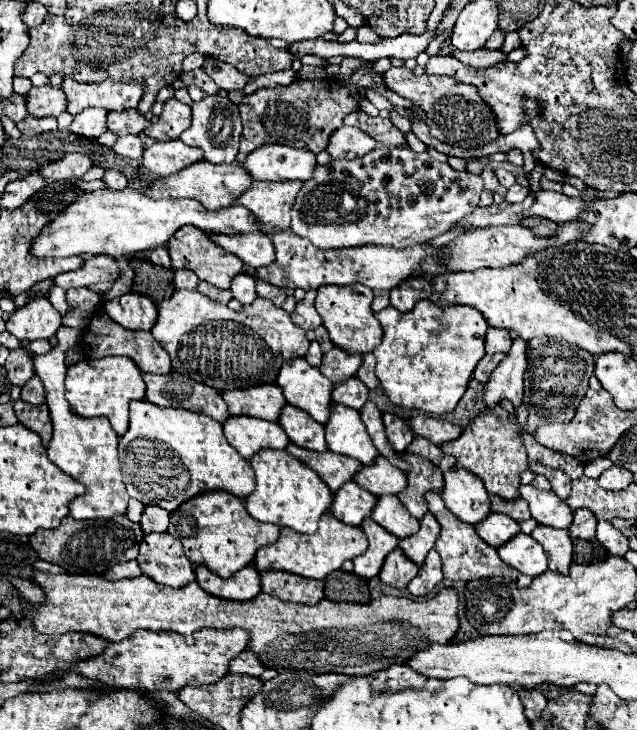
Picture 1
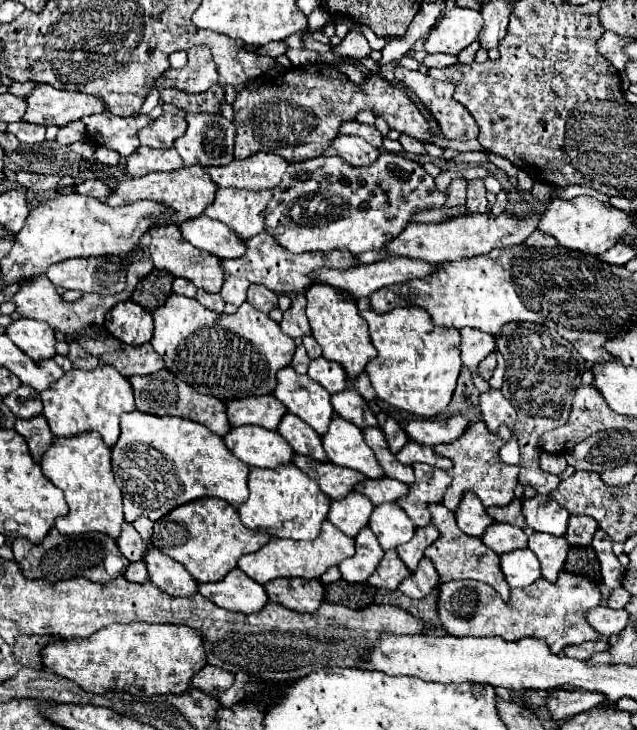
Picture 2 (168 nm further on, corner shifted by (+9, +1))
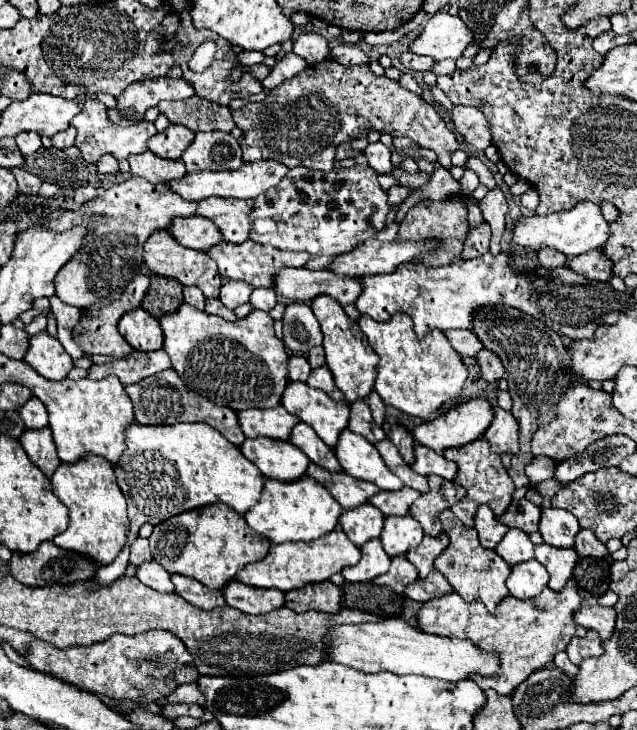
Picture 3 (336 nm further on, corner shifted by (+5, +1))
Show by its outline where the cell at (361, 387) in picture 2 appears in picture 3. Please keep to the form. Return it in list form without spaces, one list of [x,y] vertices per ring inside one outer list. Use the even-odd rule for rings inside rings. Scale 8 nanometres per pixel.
[[[372,391],[366,399],[364,399],[368,405],[370,405],[370,409],[372,409],[372,417],[374,417],[374,421],[378,423],[378,425],[382,425],[382,421],[384,421],[384,403],[382,403],[382,399],[380,399],[380,395],[376,393],[376,391]]]

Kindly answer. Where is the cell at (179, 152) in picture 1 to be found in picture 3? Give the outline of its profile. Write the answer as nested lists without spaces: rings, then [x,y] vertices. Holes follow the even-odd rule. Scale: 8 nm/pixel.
[[[144,151],[140,155],[130,155],[128,157],[130,171],[132,175],[144,177],[150,183],[160,183],[160,181],[172,181],[172,179],[182,179],[186,175],[186,165],[182,159],[162,159],[154,155],[152,151]]]

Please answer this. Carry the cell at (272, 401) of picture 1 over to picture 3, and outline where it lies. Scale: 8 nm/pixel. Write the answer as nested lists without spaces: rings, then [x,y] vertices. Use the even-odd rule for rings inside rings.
[[[282,405],[274,409],[246,409],[238,413],[240,427],[246,437],[272,437],[286,441],[292,427],[298,423],[294,415],[290,415]]]

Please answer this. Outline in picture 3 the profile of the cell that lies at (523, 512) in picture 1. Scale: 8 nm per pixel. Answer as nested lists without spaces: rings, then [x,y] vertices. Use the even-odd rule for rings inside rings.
[[[520,499],[520,501],[512,501],[510,507],[506,509],[506,513],[500,517],[500,521],[506,527],[516,527],[522,529],[524,533],[534,533],[538,531],[538,521],[540,521],[540,507],[536,507],[534,503],[530,503],[528,499]]]

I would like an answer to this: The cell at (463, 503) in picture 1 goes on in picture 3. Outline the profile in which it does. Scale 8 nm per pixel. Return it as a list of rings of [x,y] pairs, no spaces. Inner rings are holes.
[[[486,505],[478,507],[478,511],[476,511],[474,529],[478,531],[480,543],[482,543],[482,547],[486,547],[486,549],[494,549],[494,547],[500,543],[500,539],[506,535],[506,531],[508,531],[502,523],[498,523],[496,515],[494,515],[494,513],[490,511],[490,507],[486,507]]]

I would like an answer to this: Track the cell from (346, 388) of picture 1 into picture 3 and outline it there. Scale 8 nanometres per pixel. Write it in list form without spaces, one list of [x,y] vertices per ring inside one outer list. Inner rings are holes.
[[[358,399],[354,403],[350,403],[350,421],[348,421],[348,429],[366,437],[370,443],[378,443],[382,441],[386,435],[382,431],[382,427],[378,427],[372,419],[370,407],[366,405],[364,399]]]

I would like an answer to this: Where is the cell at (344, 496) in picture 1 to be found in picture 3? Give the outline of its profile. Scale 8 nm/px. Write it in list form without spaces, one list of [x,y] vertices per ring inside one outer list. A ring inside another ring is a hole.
[[[362,503],[362,507],[354,507],[340,515],[342,531],[358,547],[362,547],[368,539],[378,537],[382,533],[382,525],[384,525],[384,515],[372,503]]]

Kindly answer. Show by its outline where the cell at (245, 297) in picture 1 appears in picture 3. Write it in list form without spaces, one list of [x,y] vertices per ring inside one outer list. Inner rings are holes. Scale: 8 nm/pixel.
[[[224,281],[222,289],[220,289],[220,301],[228,307],[228,309],[236,309],[242,303],[248,303],[252,293],[252,287],[248,283],[238,283],[238,281]]]

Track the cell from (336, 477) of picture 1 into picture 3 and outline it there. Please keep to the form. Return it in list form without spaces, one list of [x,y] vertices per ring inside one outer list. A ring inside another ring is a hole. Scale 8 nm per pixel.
[[[316,463],[308,465],[308,475],[322,483],[344,509],[354,509],[378,493],[378,487],[374,487],[374,483],[354,479],[352,475],[344,475],[344,471],[326,471]]]

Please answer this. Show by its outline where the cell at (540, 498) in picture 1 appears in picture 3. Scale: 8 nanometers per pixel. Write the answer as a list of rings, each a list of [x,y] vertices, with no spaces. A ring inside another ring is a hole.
[[[556,507],[542,509],[540,533],[544,537],[544,543],[552,547],[570,547],[574,545],[574,537],[578,531],[580,525],[570,511],[556,509]]]

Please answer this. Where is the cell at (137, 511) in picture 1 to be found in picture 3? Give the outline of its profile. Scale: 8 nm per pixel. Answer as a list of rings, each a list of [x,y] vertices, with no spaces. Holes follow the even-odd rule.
[[[138,537],[134,543],[132,543],[132,551],[130,551],[130,565],[142,565],[146,561],[152,559],[152,551],[150,551],[150,545],[148,545],[148,539],[142,539]]]

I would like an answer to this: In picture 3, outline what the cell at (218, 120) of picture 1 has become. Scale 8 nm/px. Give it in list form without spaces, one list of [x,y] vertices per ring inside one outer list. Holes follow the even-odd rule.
[[[208,131],[196,133],[194,141],[182,155],[186,169],[192,171],[224,171],[224,169],[240,169],[242,167],[242,151],[238,141],[230,133]]]

